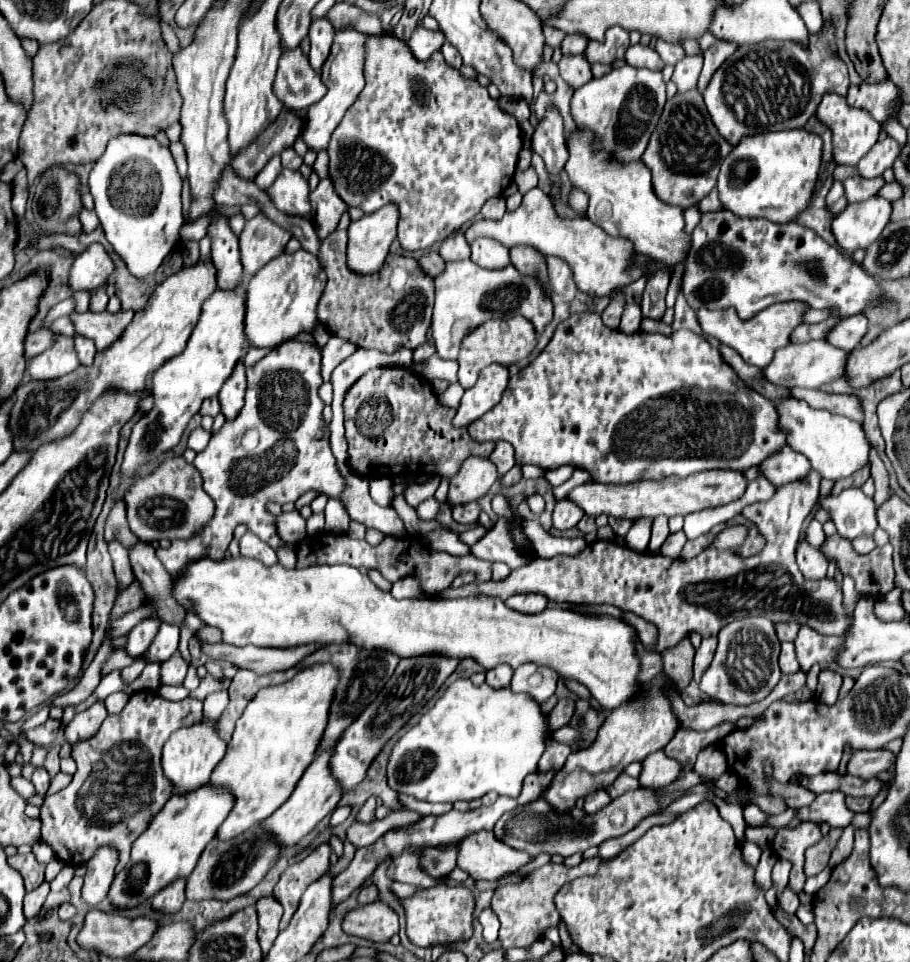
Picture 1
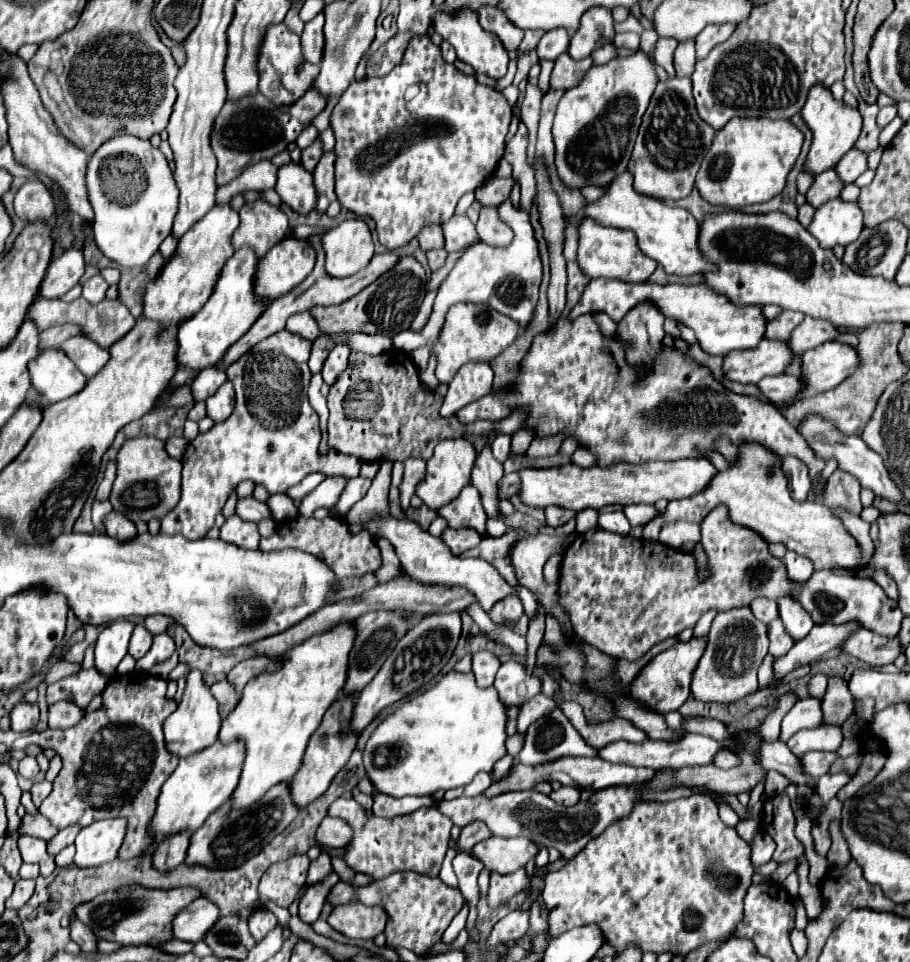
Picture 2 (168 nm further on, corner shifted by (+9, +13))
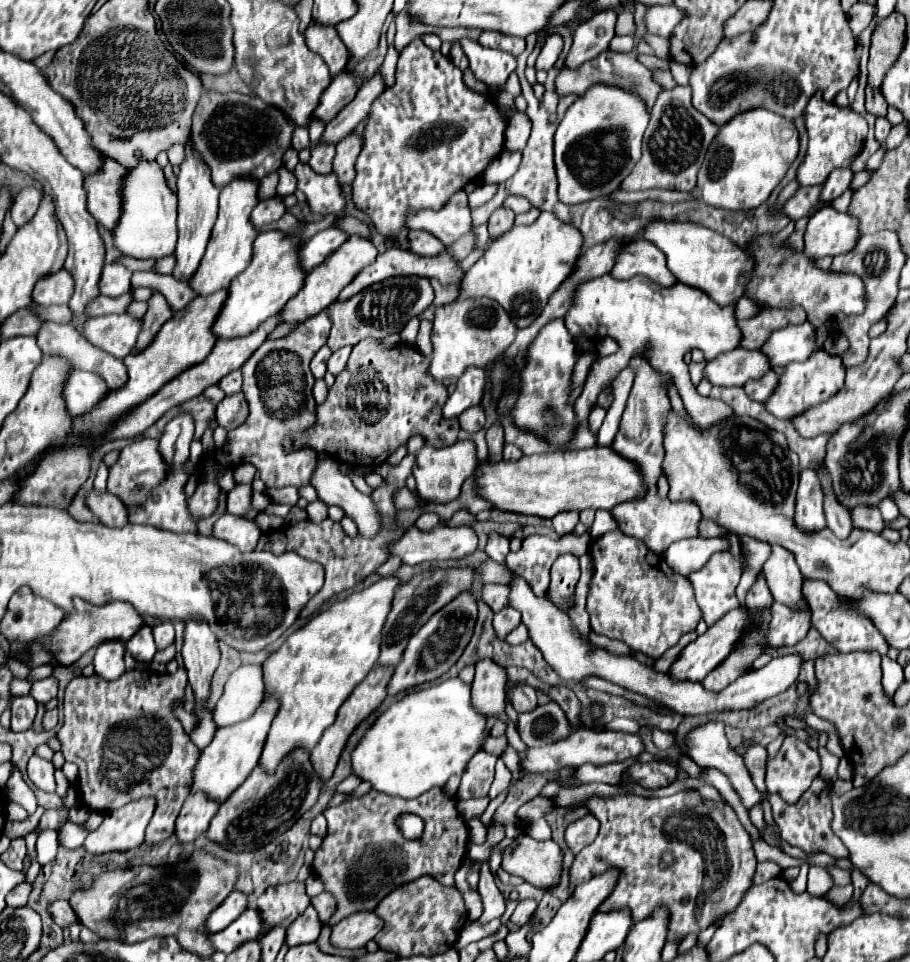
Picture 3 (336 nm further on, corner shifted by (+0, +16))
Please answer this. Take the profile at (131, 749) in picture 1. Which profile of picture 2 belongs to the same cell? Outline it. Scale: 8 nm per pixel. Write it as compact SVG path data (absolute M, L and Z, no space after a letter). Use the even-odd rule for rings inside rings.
M133 671L127 675L115 677L103 691L101 709L87 713L77 727L45 729L41 733L31 735L33 743L43 745L43 749L47 747L55 749L63 759L63 767L53 781L53 791L39 807L39 813L47 817L53 827L65 829L69 825L91 825L93 821L99 821L99 819L125 817L127 833L117 853L119 861L135 859L151 843L151 837L147 833L147 823L155 811L155 801L161 791L161 785L167 781L167 777L175 771L179 763L175 755L167 753L165 741L163 741L163 721L177 707L177 701L167 699L165 691L167 691L165 679L145 671Z

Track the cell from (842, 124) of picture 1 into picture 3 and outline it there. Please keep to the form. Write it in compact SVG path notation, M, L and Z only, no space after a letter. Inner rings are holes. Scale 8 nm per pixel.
M816 92L810 98L804 112L804 122L808 130L808 150L806 158L798 166L796 180L800 186L824 184L824 180L834 168L848 168L852 160L858 156L868 134L868 124L860 114L852 112L850 108L840 108L834 102L826 102L822 98L822 92Z

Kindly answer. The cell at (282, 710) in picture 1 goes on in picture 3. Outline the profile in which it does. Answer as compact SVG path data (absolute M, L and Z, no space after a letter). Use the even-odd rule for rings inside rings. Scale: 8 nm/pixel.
M386 576L376 584L334 602L330 608L310 618L300 630L290 634L286 642L264 662L266 696L276 696L280 700L280 712L272 720L260 758L264 768L274 772L278 760L298 744L306 744L306 748L312 750L322 732L336 720L336 712L342 702L374 668L380 656L382 628L392 608L398 584L398 576Z

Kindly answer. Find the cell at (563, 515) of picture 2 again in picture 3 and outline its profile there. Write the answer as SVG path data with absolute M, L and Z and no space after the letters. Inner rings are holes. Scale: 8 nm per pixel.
M562 512L562 514L554 516L554 520L552 520L552 526L554 526L556 534L560 534L560 536L570 534L576 524L578 524L578 512Z

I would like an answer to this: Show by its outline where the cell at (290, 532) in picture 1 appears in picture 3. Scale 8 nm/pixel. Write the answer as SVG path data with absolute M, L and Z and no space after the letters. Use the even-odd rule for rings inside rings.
M238 484L236 488L232 488L226 498L226 512L240 516L246 510L250 510L250 492L252 492L250 484Z

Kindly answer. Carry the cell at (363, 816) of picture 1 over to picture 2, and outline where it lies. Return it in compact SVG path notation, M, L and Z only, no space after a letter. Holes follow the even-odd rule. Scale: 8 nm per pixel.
M341 797L331 803L329 815L345 819L355 831L345 853L345 863L353 871L369 873L373 879L383 879L397 871L417 871L431 877L439 875L441 863L449 847L449 831L453 823L437 809L421 807L415 813L409 813L409 817L397 815L391 819L380 817L367 819L363 807L355 799Z

